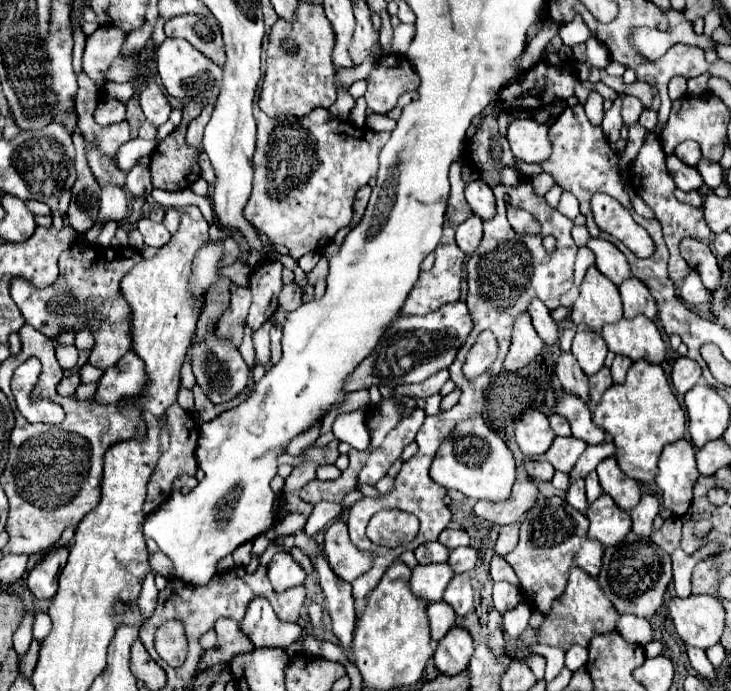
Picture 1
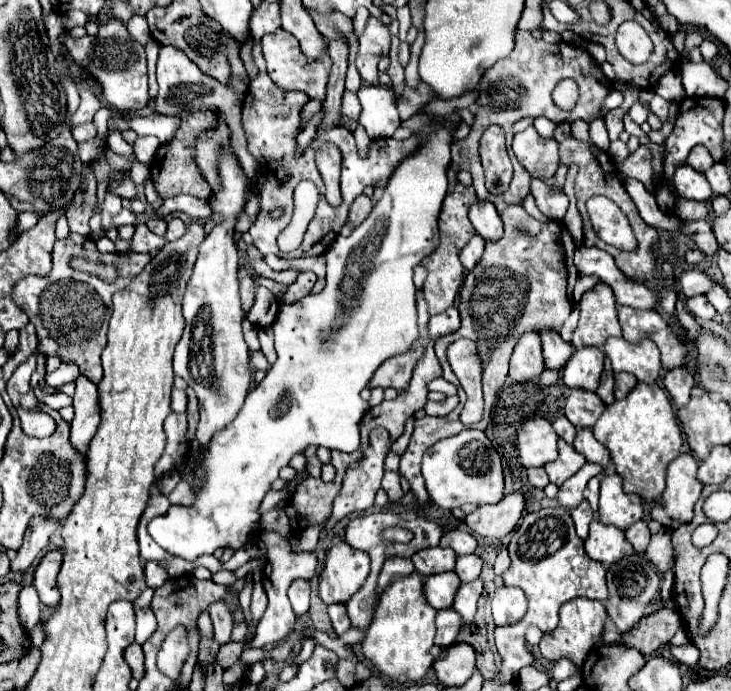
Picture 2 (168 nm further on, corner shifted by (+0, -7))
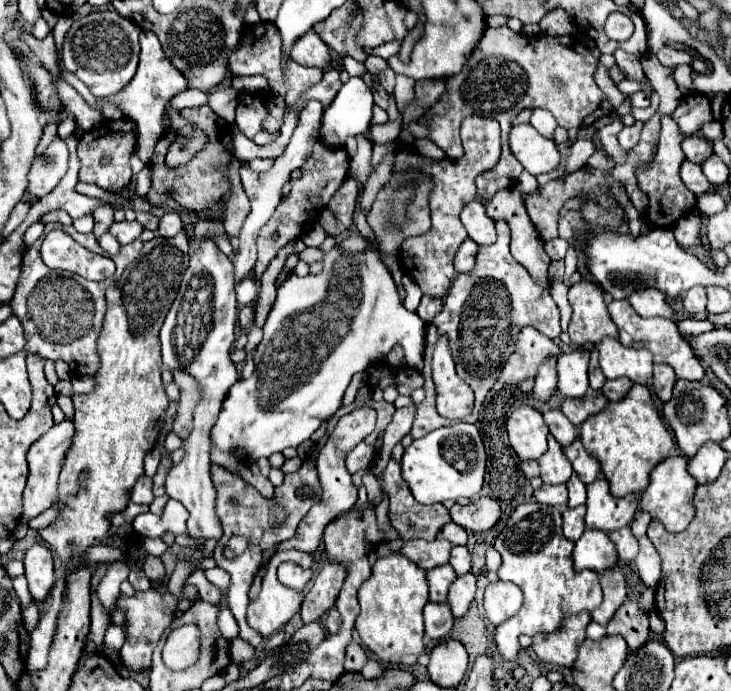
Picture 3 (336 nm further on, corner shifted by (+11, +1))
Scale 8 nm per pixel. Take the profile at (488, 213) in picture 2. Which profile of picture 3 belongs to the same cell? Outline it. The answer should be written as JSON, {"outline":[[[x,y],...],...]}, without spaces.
{"outline":[[[474,199],[470,201],[464,209],[462,209],[462,223],[468,231],[468,237],[474,239],[478,245],[490,245],[496,241],[496,229],[494,229],[494,221],[486,215],[484,205]]]}

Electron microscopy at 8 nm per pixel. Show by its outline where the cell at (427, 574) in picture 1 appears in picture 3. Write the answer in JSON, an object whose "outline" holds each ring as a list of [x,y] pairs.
{"outline":[[[440,565],[440,567],[430,569],[426,577],[428,577],[428,587],[430,587],[430,601],[444,603],[450,583],[456,579],[454,569],[450,565]]]}

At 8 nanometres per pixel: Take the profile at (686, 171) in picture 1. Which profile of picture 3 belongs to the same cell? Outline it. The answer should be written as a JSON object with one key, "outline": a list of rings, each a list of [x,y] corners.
{"outline":[[[684,161],[682,167],[680,167],[680,177],[682,177],[684,185],[686,185],[694,195],[702,195],[702,193],[706,193],[706,191],[710,189],[708,179],[704,177],[700,165],[696,165],[696,163]]]}

